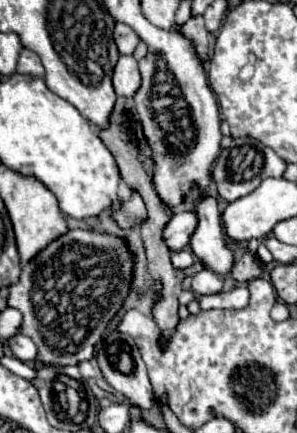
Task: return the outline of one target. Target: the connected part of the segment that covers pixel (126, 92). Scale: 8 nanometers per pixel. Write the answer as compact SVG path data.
M120 56L118 64L114 66L114 90L118 96L132 98L140 86L140 72L138 72L138 62L134 56Z

